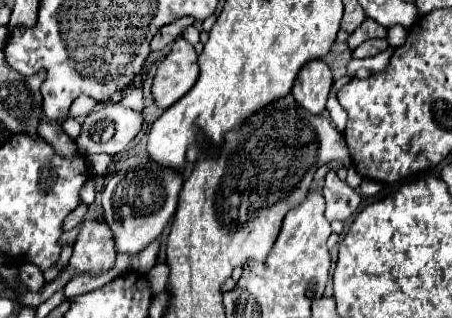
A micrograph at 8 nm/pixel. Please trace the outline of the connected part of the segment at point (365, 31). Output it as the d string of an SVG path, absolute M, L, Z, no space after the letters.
M366 19L348 39L348 47L350 51L354 51L358 45L362 45L366 39L372 39L372 37L384 37L386 35L386 29L382 25L378 25L376 21L372 19Z

